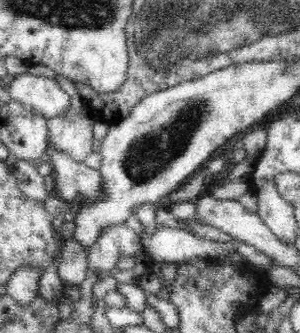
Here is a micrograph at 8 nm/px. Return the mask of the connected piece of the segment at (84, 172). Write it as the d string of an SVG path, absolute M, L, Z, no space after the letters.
M49 142L45 153L52 161L56 197L68 203L74 200L84 203L104 200L99 171L89 168L83 162L72 160L70 156L54 149Z

